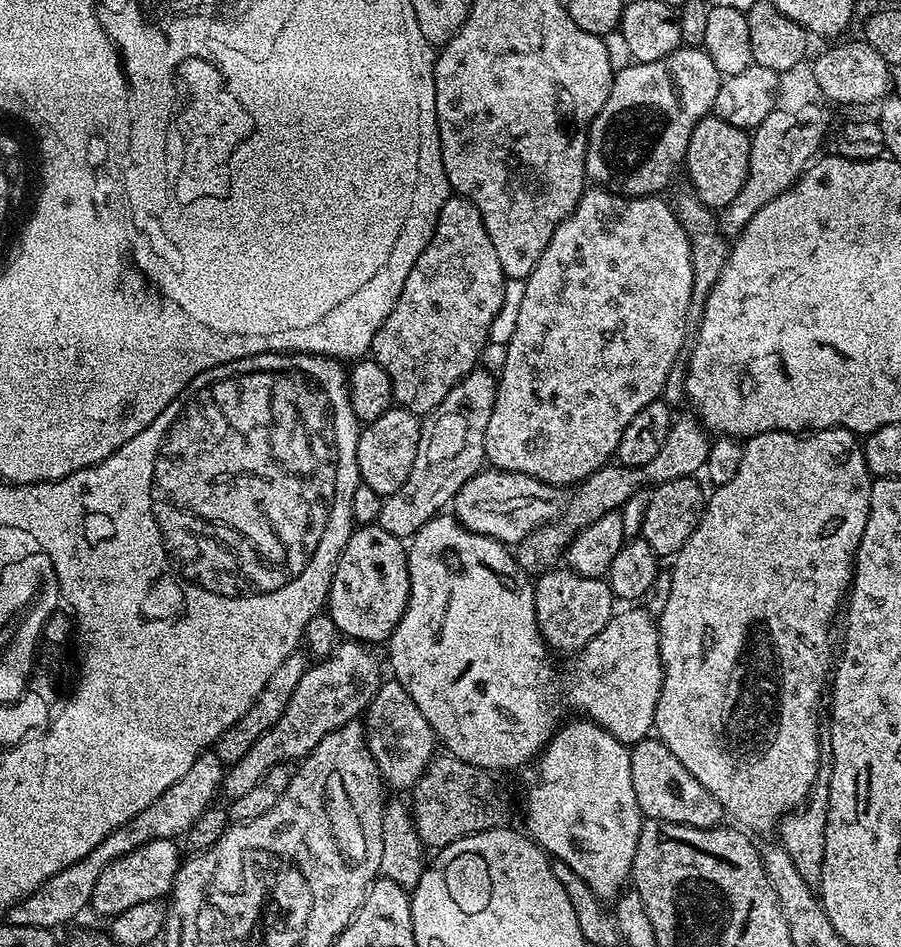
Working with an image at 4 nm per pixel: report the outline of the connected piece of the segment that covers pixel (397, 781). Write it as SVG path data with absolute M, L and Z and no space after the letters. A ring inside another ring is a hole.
M388 678L380 685L362 716L368 749L380 771L380 779L389 789L411 789L428 769L428 763L437 755L436 732L422 718L422 710L414 706L410 694L395 679Z

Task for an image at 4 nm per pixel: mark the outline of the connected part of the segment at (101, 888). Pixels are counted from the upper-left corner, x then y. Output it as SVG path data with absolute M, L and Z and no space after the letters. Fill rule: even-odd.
M175 839L146 842L146 846L110 862L110 866L102 870L97 884L94 885L91 911L111 918L122 914L122 910L130 910L130 906L138 906L138 902L163 901L171 893L180 872L182 855L176 849L176 844Z

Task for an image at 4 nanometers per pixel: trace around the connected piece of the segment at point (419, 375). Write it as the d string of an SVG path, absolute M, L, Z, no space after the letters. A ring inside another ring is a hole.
M449 195L438 214L438 222L426 250L418 254L414 270L406 274L406 286L402 286L402 294L398 294L394 310L390 310L386 322L382 322L378 334L374 334L370 349L371 359L379 362L386 374L390 374L392 399L399 407L415 412L421 418L427 416L467 372L477 367L483 357L484 346L490 340L488 331L496 315L504 308L504 284L506 277L502 262L498 262L498 253L486 234L478 206L465 196Z

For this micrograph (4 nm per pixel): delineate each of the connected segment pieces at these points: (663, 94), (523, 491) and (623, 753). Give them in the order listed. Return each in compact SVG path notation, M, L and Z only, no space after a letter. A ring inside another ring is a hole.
M685 47L675 48L666 58L658 58L658 62L642 62L641 64L633 62L628 68L617 71L612 78L610 94L602 106L602 110L592 120L588 127L588 149L584 159L585 177L593 185L606 188L609 192L618 192L621 196L655 196L663 193L663 188L672 180L672 175L679 169L684 162L684 155L688 153L688 143L692 137L694 126L703 116L709 115L717 107L720 99L720 83L722 74L715 66L710 54L703 47Z
M481 470L458 490L450 508L466 530L494 538L505 546L516 546L535 528L560 519L566 507L564 492L563 487L547 484L530 474Z
M569 719L556 729L538 759L523 769L526 832L545 852L566 862L600 900L612 902L629 883L642 823L638 798L634 794L634 778L630 778L630 748L590 719L572 719L576 720Z

